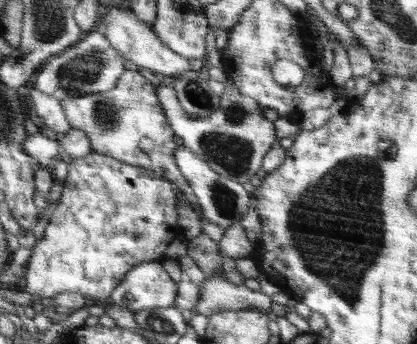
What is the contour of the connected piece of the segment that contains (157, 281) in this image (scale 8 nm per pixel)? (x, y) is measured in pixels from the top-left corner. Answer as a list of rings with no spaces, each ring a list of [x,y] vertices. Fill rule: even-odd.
[[[163,261],[140,263],[112,291],[110,303],[138,312],[146,308],[168,308],[175,304],[178,285],[163,268]]]

